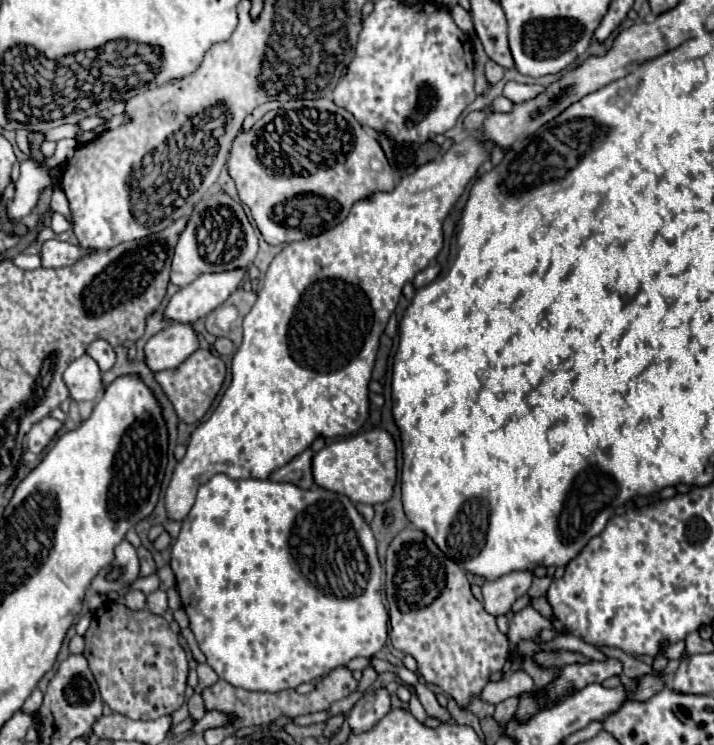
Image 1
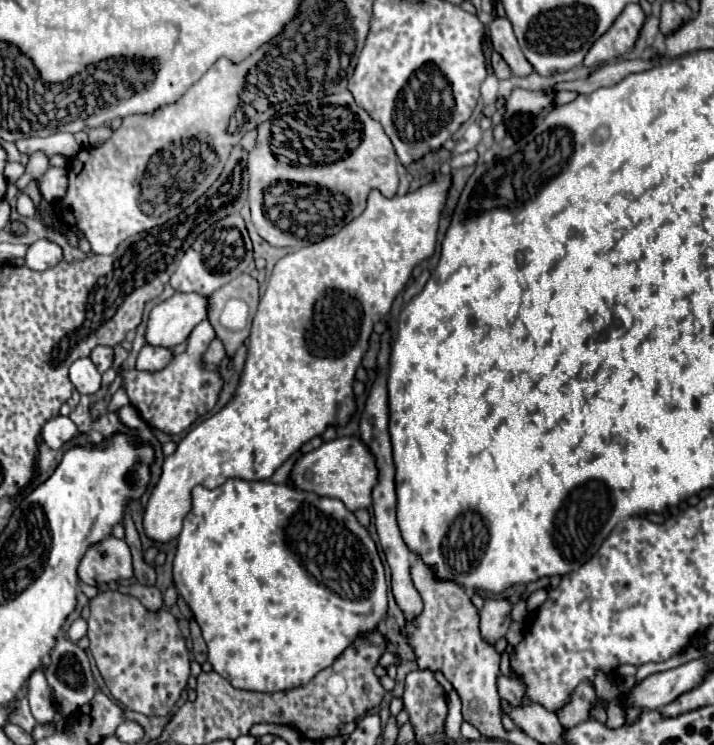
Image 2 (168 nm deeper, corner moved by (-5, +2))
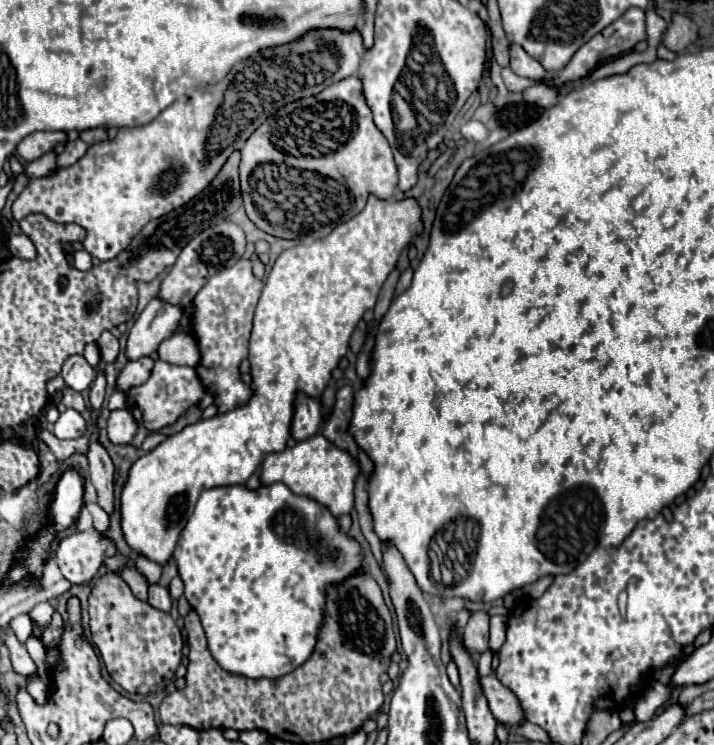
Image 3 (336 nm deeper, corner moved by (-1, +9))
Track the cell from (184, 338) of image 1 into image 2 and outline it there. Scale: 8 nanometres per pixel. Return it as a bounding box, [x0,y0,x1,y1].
[137,346,173,372]

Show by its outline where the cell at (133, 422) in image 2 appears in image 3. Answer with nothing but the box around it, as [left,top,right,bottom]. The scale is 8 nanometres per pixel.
[107,409,137,445]

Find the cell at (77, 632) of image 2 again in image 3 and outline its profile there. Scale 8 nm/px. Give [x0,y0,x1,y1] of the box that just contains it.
[29,601,55,629]

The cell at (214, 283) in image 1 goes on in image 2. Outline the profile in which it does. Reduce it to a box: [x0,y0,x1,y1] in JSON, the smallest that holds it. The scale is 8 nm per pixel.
[145,292,207,348]

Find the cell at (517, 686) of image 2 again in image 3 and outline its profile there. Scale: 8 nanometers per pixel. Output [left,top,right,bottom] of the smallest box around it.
[477,649,493,677]

